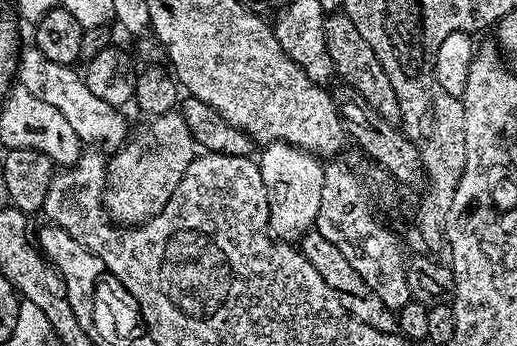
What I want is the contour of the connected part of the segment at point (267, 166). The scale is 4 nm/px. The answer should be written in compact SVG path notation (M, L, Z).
M271 142L264 147L265 150L259 157L263 188L267 188L267 208L269 209L269 229L281 240L297 240L302 234L314 229L319 216L319 199L323 197L323 176L325 166L322 159L307 150L300 150L286 142Z

